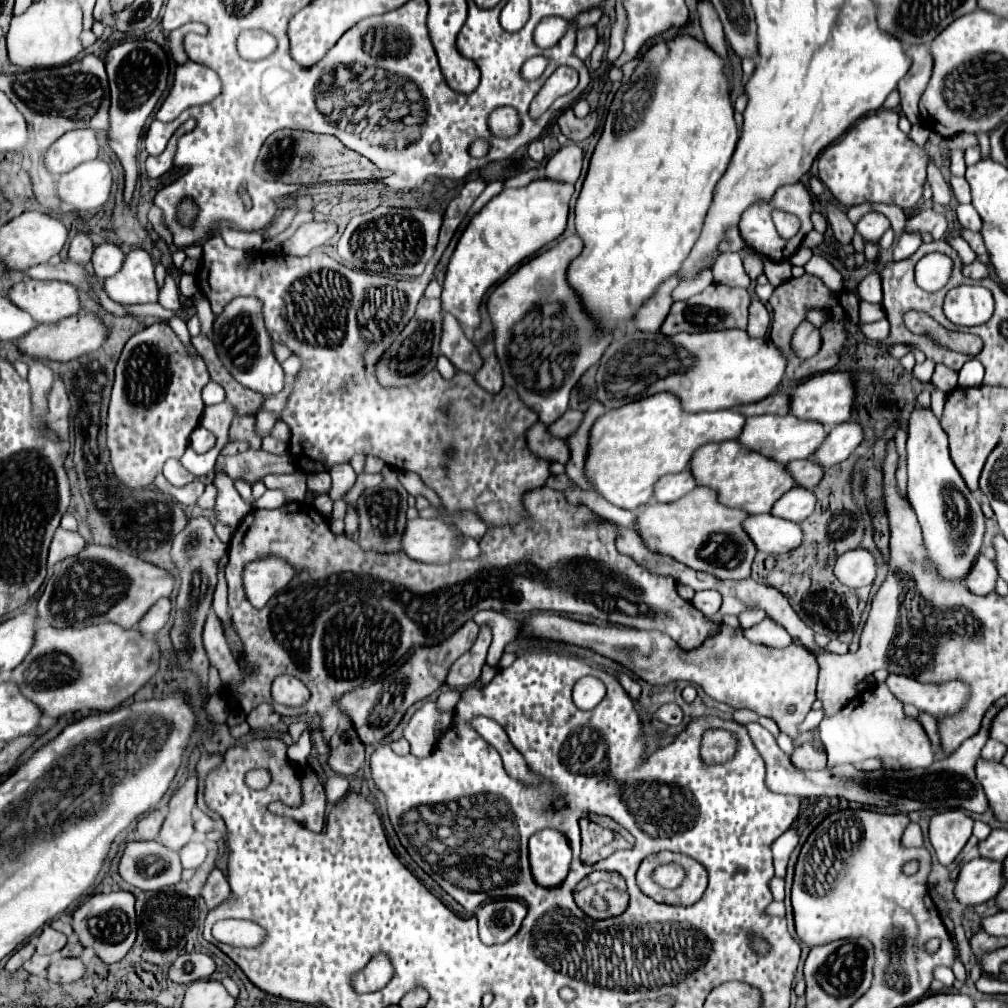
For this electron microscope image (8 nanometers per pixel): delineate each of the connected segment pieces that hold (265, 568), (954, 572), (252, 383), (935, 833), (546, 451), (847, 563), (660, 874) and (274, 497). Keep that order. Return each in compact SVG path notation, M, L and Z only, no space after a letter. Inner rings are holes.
M264 559L250 563L244 571L244 589L254 607L264 607L268 599L278 593L294 577L294 569L278 559Z
M914 407L914 411L910 413L906 449L908 449L908 501L912 503L918 521L922 523L928 555L932 563L938 567L942 577L960 581L962 575L970 571L974 559L978 557L982 535L986 529L986 519L982 515L978 501L962 483L962 477L958 475L948 453L948 435L930 407L928 409ZM956 485L962 485L964 503L958 503L958 507L954 505L952 511L948 511L950 509L948 491L954 489Z
M238 297L230 301L214 321L212 343L216 345L222 363L234 375L234 379L260 395L274 395L284 389L284 371L274 359L272 339L264 327L260 309L260 303L250 297Z
M963 809L936 813L930 819L930 843L942 865L950 865L972 835L974 819Z
M540 421L534 423L528 433L526 433L526 439L528 439L528 449L532 453L536 453L540 459L550 459L550 461L560 461L560 463L566 463L568 459L568 447L566 447L566 441L564 439L558 439L558 437L552 437L548 431L546 431L546 425L542 425Z
M858 547L858 549L842 553L836 559L834 575L846 587L872 585L872 581L876 577L876 561L870 551Z
M676 865L658 867L658 871L654 873L654 879L662 887L678 887L678 883L682 883L682 869Z
M266 490L264 495L255 501L254 505L258 509L275 509L286 502L286 496L283 491Z

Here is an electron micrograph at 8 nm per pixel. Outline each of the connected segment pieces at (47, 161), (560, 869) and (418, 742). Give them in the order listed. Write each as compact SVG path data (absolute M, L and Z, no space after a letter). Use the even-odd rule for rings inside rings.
M76 129L54 141L44 153L44 165L50 173L62 175L80 163L92 161L98 155L98 135L90 129Z
M544 829L530 839L530 869L536 883L554 887L568 875L572 851L564 835L554 829Z
M426 701L404 727L404 737L408 739L412 753L416 757L426 757L432 751L438 727L442 725L442 729L448 729L450 723L452 723L452 711L440 713L434 701Z

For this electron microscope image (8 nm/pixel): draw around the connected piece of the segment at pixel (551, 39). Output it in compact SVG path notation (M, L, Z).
M546 17L538 23L536 31L534 31L534 41L538 47L546 49L546 47L553 47L558 43L564 33L568 29L568 21L562 17Z

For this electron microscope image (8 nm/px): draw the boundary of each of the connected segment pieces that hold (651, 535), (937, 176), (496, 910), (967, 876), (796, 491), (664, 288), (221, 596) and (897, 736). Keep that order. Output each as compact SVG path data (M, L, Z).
M696 487L674 503L642 505L636 513L634 525L642 543L658 555L672 557L686 567L712 573L720 579L746 579L750 577L756 547L742 531L744 517L748 517L744 511L718 505L714 491L708 487Z
M928 159L928 167L926 167L926 179L930 183L930 189L932 189L932 199L934 203L940 203L940 205L948 205L950 199L952 199L952 191L950 191L950 185L944 181L942 177L942 171L938 165L932 163L932 159Z
M502 899L482 905L476 911L482 943L506 943L520 929L524 917L526 907L518 899Z
M978 857L960 869L954 883L954 897L966 907L974 907L994 899L1002 885L1002 863Z
M792 487L774 503L770 515L800 523L814 511L814 503L816 503L816 499L814 499L812 491L806 491L802 487Z
M670 277L668 281L662 281L662 285L658 285L658 291L646 301L646 305L642 305L636 311L636 317L634 317L636 329L650 331L650 333L656 333L660 329L660 325L664 323L664 319L670 311L670 305L672 305L670 293L676 285L678 285L676 277Z
M224 570L218 572L218 587L216 587L216 593L214 593L214 603L212 603L212 609L214 613L220 617L220 621L226 625L226 619L228 619L228 586L225 579Z
M884 683L864 689L860 697L852 699L838 715L820 723L820 737L828 753L828 767L860 765L866 759L880 759L884 769L916 769L930 767L934 753L930 739L916 719L908 719L902 703L890 695Z

